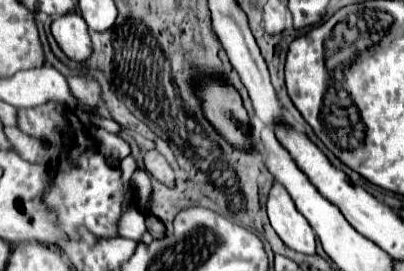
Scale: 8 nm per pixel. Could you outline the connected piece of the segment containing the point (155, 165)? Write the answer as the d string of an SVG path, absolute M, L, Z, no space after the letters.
M147 150L147 152L143 152L143 162L145 162L145 168L147 168L147 172L155 178L155 180L159 180L159 182L163 182L163 184L167 184L167 186L173 186L173 170L171 170L171 166L167 164L167 160L157 152L157 150Z

